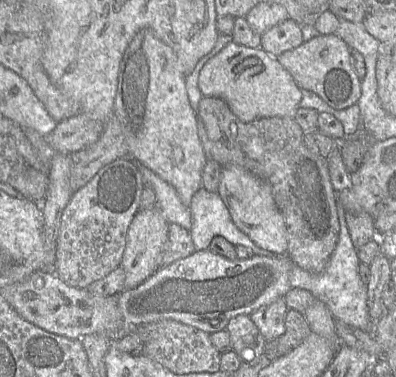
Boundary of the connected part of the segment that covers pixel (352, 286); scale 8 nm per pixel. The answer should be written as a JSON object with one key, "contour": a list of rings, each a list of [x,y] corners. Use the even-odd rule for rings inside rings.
{"contour":[[[337,202],[339,219],[339,236],[336,247],[330,257],[325,270],[318,274],[313,274],[301,269],[298,265],[291,266],[289,280],[292,288],[307,290],[315,300],[323,302],[333,314],[334,318],[349,326],[369,332],[374,336],[374,324],[371,321],[368,305],[368,287],[363,283],[358,267],[360,260],[357,250],[351,240],[349,230],[346,225],[346,210]]]}

